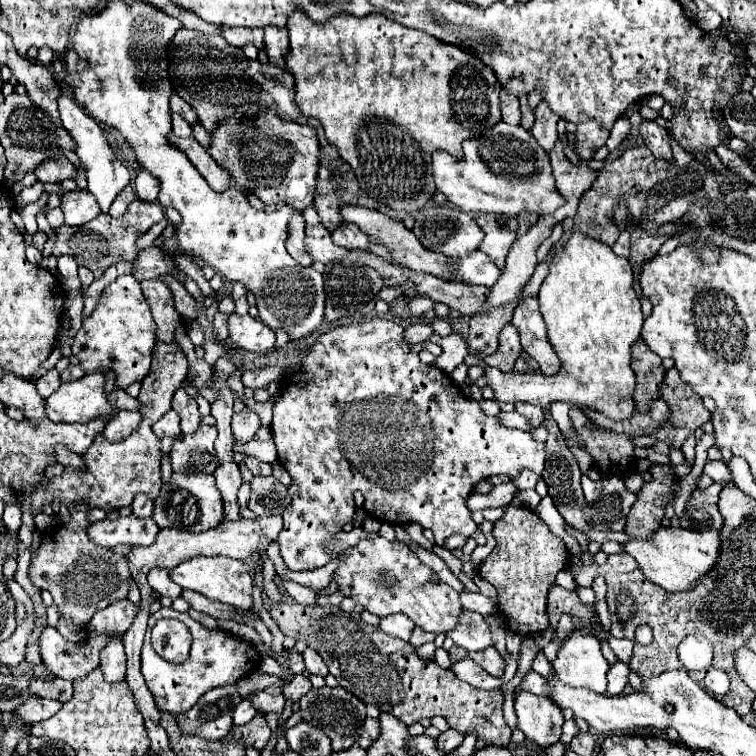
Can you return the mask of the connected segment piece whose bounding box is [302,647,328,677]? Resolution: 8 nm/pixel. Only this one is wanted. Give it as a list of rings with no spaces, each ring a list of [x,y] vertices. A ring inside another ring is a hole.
[[[306,647],[306,651],[302,653],[302,657],[304,657],[306,669],[308,669],[310,673],[314,673],[314,675],[322,675],[322,677],[328,675],[328,667],[326,667],[326,663],[322,661],[322,657],[320,657],[314,649]]]

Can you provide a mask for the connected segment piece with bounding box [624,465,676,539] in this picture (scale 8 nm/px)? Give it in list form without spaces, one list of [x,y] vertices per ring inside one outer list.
[[[656,465],[652,467],[652,481],[644,483],[638,491],[638,499],[632,505],[626,521],[626,533],[632,537],[650,539],[654,531],[660,527],[664,517],[664,507],[672,497],[672,489],[668,487],[670,481],[676,479],[670,465]]]

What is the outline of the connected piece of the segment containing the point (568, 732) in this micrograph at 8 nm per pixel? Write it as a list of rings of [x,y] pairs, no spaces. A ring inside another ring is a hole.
[[[574,719],[570,721],[564,721],[564,727],[562,727],[562,737],[560,737],[560,743],[564,743],[568,747],[568,743],[572,741],[572,737],[578,733],[578,727],[574,723]]]

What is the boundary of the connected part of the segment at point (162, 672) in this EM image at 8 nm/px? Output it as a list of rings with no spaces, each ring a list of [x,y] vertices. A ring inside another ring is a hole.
[[[160,609],[158,613],[150,615],[148,619],[148,629],[146,629],[146,637],[144,637],[144,645],[142,645],[142,675],[146,679],[146,685],[150,689],[150,693],[154,695],[154,701],[158,705],[158,709],[164,709],[172,715],[180,715],[182,711],[188,711],[200,695],[204,695],[210,689],[222,687],[222,685],[230,685],[236,683],[238,679],[242,679],[244,675],[252,673],[258,669],[260,665],[260,653],[256,651],[256,647],[232,633],[220,631],[220,629],[208,629],[202,627],[200,623],[196,623],[194,619],[190,619],[188,613],[178,613],[174,609]],[[162,617],[174,617],[182,623],[186,623],[186,627],[190,629],[194,641],[192,641],[192,649],[190,649],[190,657],[180,663],[168,663],[162,657],[156,655],[156,651],[150,645],[150,631],[154,627],[154,623]]]

